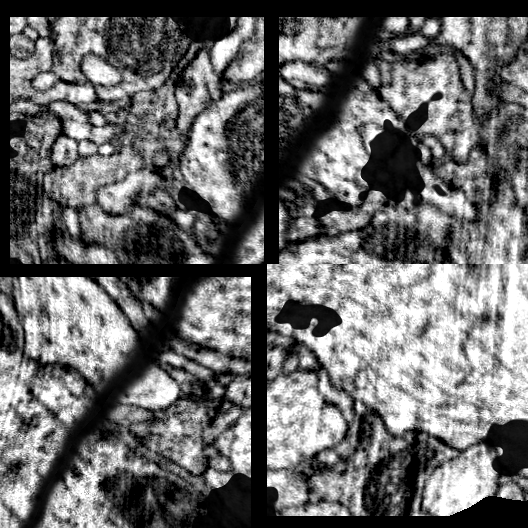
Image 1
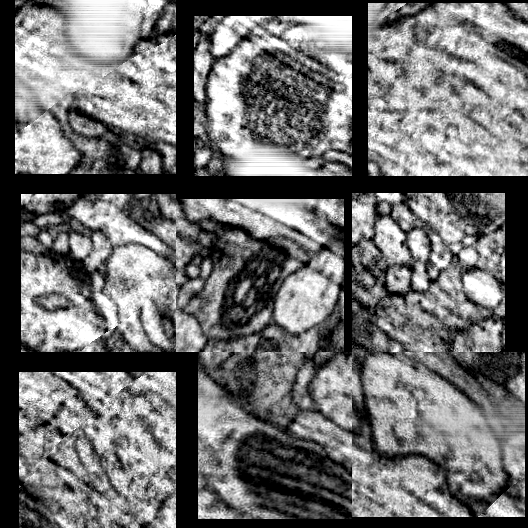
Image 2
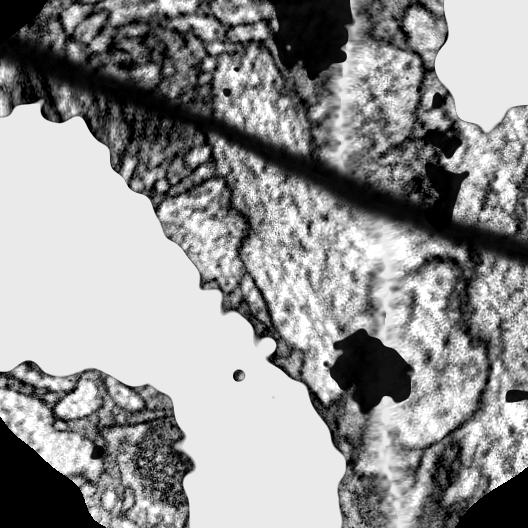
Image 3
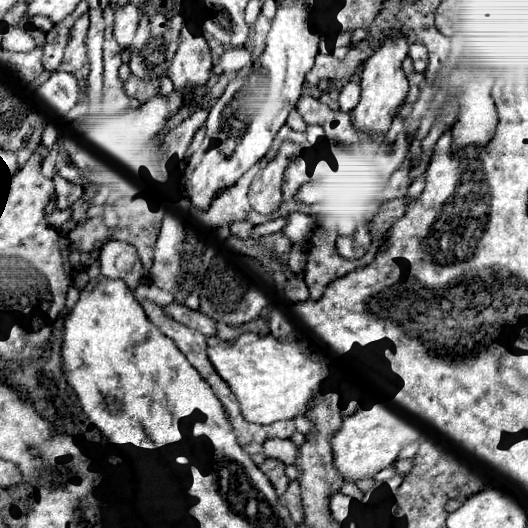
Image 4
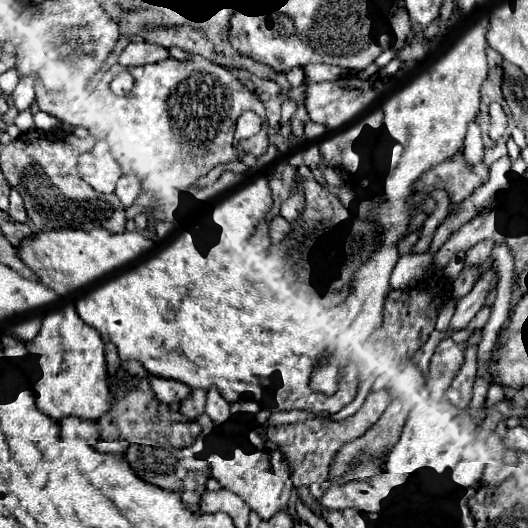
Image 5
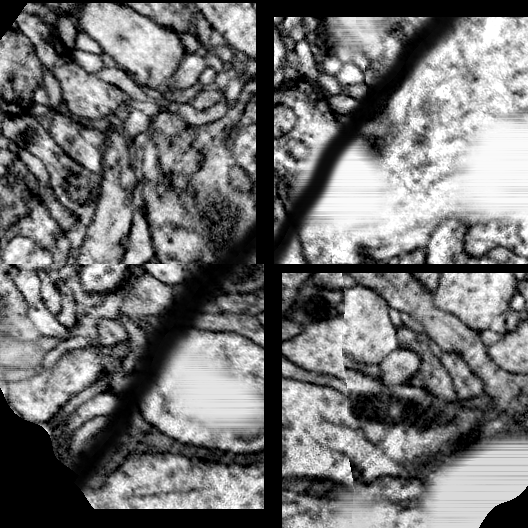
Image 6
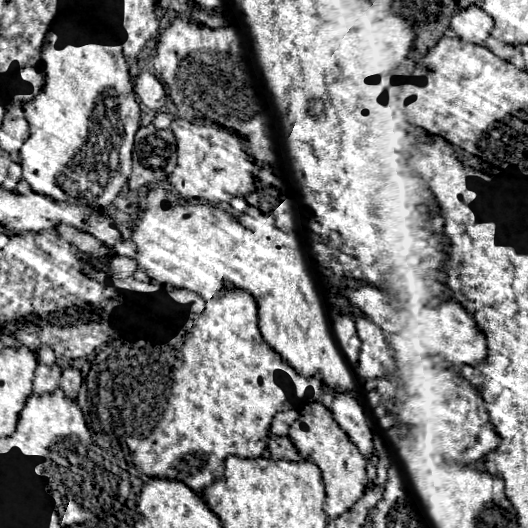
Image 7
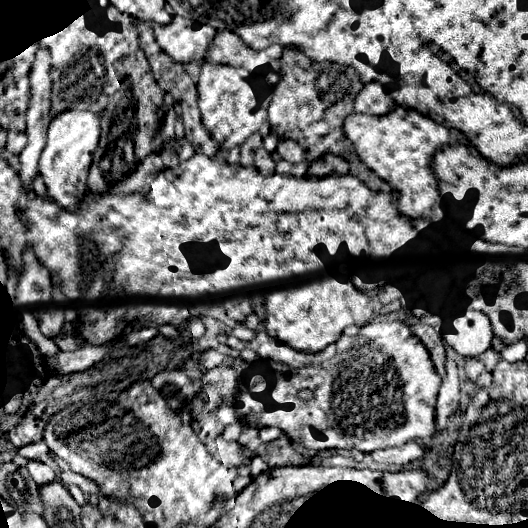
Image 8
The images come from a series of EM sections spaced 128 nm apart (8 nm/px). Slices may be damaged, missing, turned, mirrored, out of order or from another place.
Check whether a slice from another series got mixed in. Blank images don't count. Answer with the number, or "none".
7

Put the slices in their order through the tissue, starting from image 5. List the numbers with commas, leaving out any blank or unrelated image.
5, 3, 8, 2, 1, 6, 4

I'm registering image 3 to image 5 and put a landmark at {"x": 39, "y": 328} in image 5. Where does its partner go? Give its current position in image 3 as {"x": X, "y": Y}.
{"x": 427, "y": 277}

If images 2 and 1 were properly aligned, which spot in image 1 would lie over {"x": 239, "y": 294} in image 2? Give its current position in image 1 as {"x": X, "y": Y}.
{"x": 393, "y": 478}

